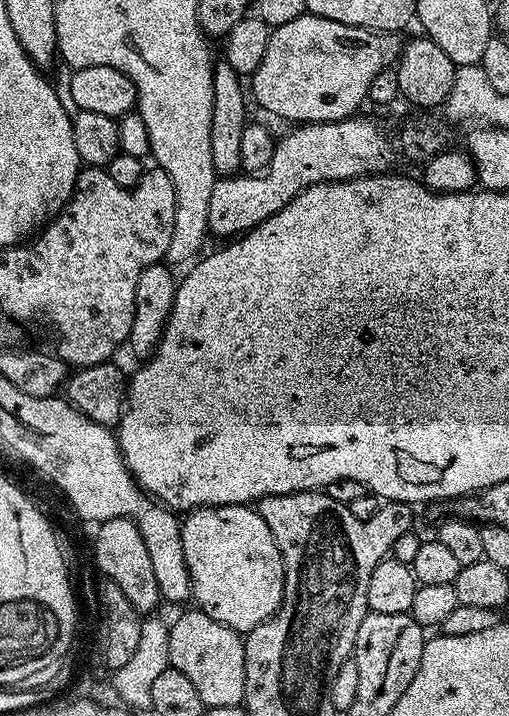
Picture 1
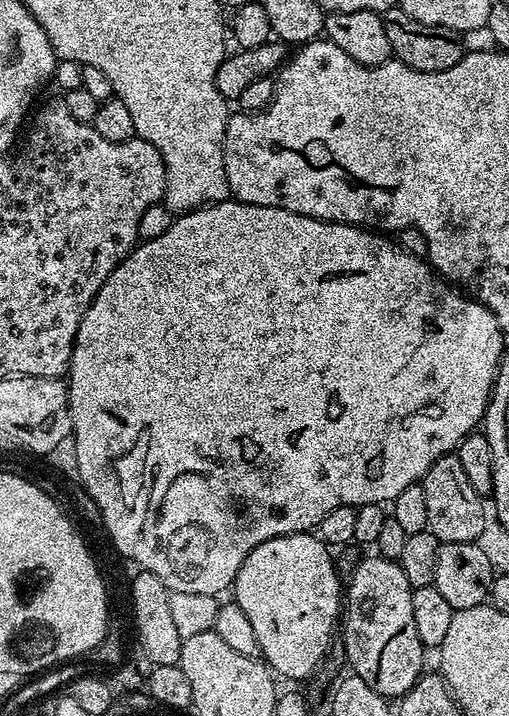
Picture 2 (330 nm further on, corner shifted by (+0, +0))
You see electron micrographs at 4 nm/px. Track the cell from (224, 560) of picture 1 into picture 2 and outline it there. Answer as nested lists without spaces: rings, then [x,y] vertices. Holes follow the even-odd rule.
[[[299,532],[289,536],[270,538],[262,546],[254,546],[246,554],[246,562],[236,575],[234,602],[242,606],[242,614],[250,618],[250,626],[258,637],[260,656],[277,677],[304,680],[324,660],[332,635],[337,635],[338,621],[342,616],[342,576],[336,573],[329,545],[312,532]]]

